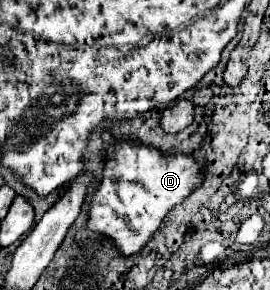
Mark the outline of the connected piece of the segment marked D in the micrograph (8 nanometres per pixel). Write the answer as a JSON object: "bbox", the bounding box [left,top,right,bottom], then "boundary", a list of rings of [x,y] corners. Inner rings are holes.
{"bbox":[89,133,203,255],"boundary":[[[103,133],[103,147],[107,149],[107,165],[103,181],[97,193],[93,195],[93,205],[89,209],[89,229],[111,237],[125,255],[131,255],[137,253],[151,239],[151,235],[159,229],[169,209],[179,205],[193,191],[193,187],[201,183],[203,163],[185,155],[165,157],[163,153],[151,147],[137,147],[125,141],[115,143],[115,139],[105,133]],[[123,169],[129,169],[129,185],[137,183],[137,187],[133,187],[133,207],[125,207],[125,203],[121,203],[121,195],[115,195],[115,189],[117,187],[121,189]],[[117,181],[119,185],[113,185]]]}

